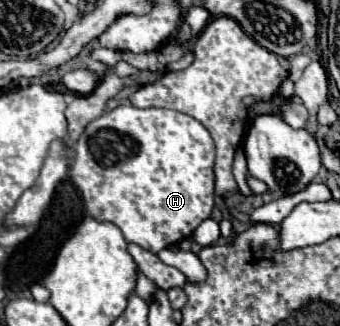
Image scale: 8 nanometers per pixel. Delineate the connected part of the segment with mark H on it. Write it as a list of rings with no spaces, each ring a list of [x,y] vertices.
[[[118,106],[106,114],[102,114],[100,118],[92,120],[84,134],[78,138],[76,142],[76,158],[72,162],[72,170],[70,170],[70,176],[72,176],[72,182],[76,184],[76,188],[80,190],[84,202],[86,202],[86,210],[88,214],[98,220],[98,222],[112,222],[116,224],[126,242],[134,242],[146,250],[152,250],[154,254],[158,254],[160,250],[164,248],[170,248],[170,246],[176,246],[178,242],[182,242],[184,238],[192,236],[192,232],[196,230],[196,226],[210,218],[210,212],[214,208],[214,158],[216,158],[216,150],[214,150],[214,140],[210,136],[210,132],[198,122],[194,120],[192,116],[188,114],[182,114],[182,112],[176,112],[176,110],[164,110],[164,108],[148,108],[148,110],[140,110],[140,108],[134,108],[134,106]]]

